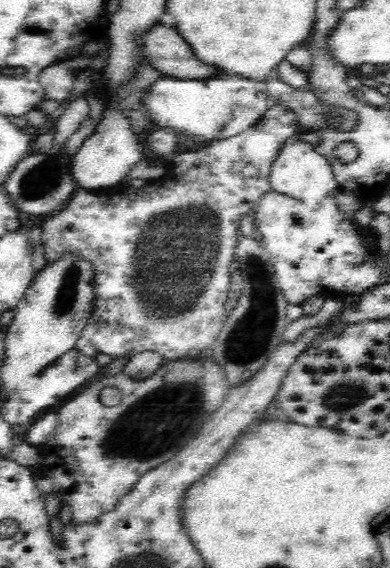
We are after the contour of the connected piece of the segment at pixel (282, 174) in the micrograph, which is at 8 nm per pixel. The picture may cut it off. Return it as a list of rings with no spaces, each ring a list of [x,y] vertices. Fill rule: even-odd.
[[[296,136],[286,140],[282,150],[278,152],[278,158],[274,160],[272,172],[270,172],[270,186],[272,186],[272,192],[292,196],[308,206],[322,204],[326,196],[334,196],[334,192],[338,192],[338,182],[328,158],[324,158],[312,144],[298,140]]]

